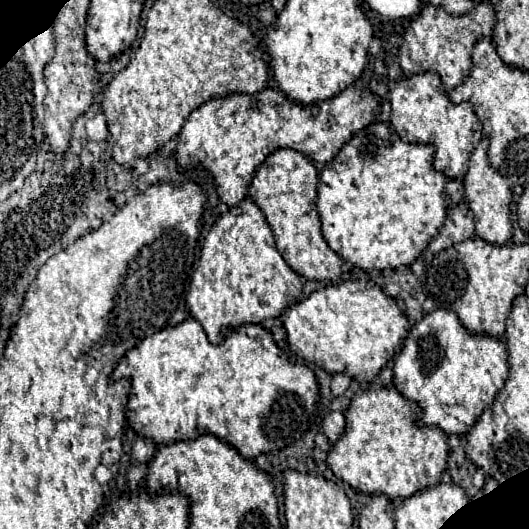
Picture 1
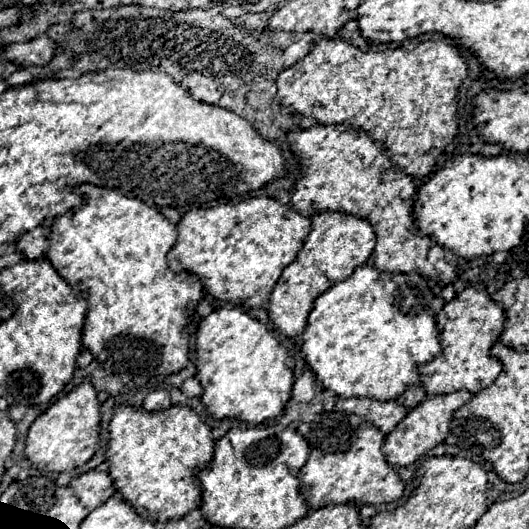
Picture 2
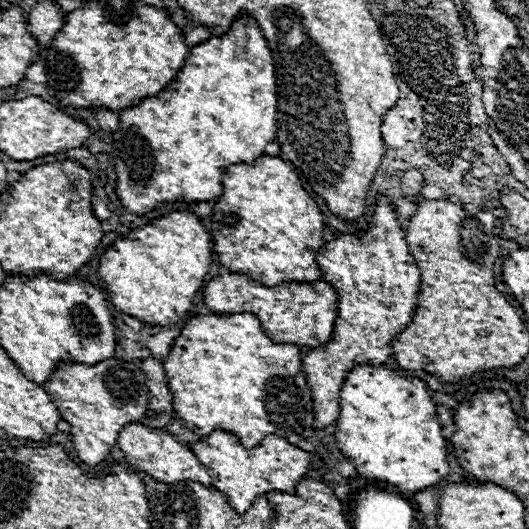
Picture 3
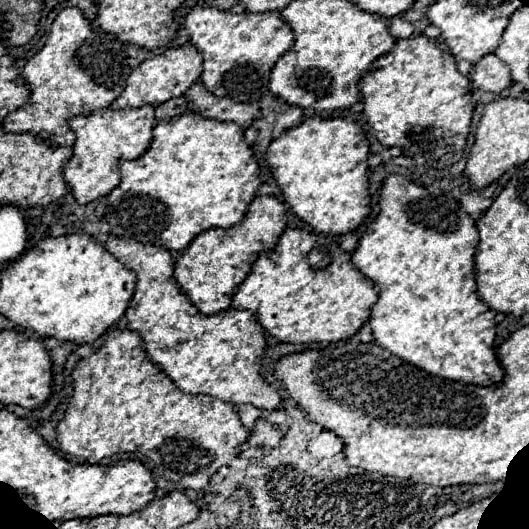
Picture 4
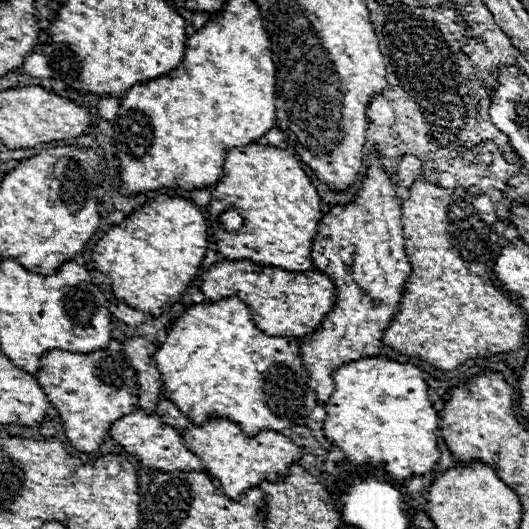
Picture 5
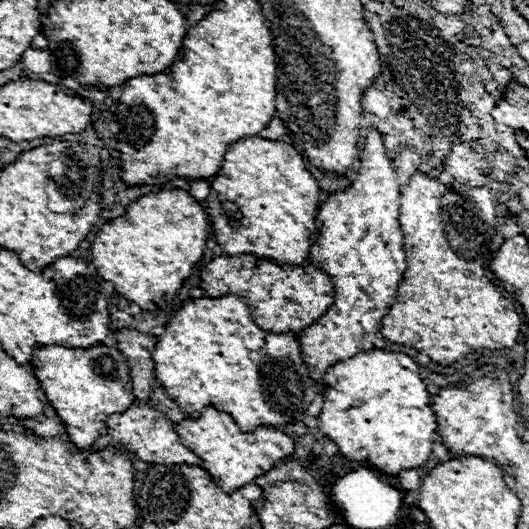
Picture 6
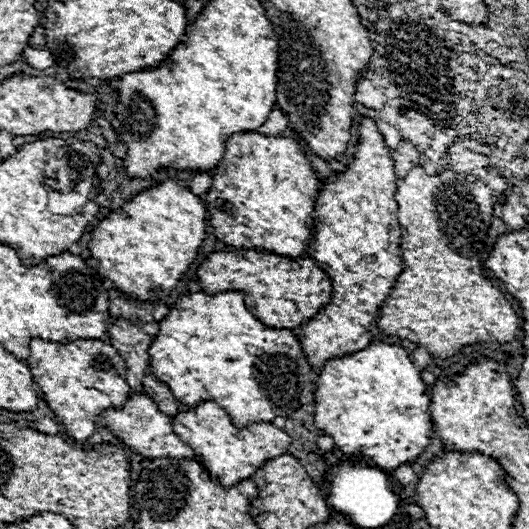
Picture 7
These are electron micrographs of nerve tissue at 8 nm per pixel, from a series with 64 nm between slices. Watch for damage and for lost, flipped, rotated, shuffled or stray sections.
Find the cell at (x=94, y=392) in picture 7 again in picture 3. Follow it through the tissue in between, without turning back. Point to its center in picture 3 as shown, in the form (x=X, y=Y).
(x=96, y=400)

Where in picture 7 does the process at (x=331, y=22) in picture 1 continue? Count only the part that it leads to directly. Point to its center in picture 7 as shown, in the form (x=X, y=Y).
(x=372, y=402)

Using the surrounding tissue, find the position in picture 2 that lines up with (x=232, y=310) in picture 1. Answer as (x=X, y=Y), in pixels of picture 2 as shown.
(x=209, y=259)

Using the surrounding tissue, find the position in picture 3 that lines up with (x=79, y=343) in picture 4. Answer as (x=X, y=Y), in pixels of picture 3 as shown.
(x=427, y=384)

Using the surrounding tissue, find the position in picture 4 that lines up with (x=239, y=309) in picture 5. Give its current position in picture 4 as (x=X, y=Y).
(x=239, y=220)

